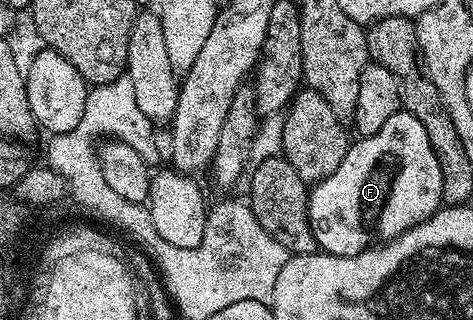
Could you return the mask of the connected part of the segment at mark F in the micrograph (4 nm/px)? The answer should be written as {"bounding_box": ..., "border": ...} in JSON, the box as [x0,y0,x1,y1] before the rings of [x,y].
{"bounding_box":[307,111,444,257],"border":[[[405,111],[395,113],[393,119],[388,119],[381,131],[377,131],[377,135],[359,137],[356,142],[356,145],[355,142],[348,144],[345,159],[341,159],[341,167],[337,167],[333,175],[310,186],[307,198],[307,218],[311,221],[316,246],[322,252],[338,257],[352,257],[373,245],[392,241],[417,223],[432,217],[444,204],[437,155],[433,155],[425,127],[421,127],[413,115]]]}

